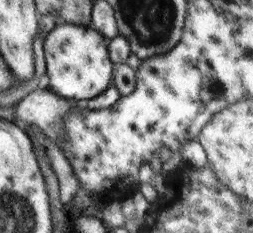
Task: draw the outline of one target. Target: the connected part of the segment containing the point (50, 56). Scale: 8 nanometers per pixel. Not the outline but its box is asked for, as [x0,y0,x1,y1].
[44,22,115,104]

